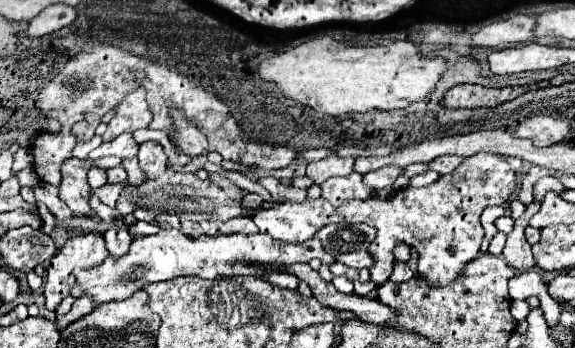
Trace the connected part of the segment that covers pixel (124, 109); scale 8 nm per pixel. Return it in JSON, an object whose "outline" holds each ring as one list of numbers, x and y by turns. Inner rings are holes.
{"outline":[[136,90,132,94,128,94,120,104,120,122,116,124,116,118,114,122,108,124,108,130,106,134,102,136,104,142,110,142,114,140,116,136,110,136,110,134,124,134,124,132,134,132,138,128,146,128,148,122,152,120,152,114,148,110,148,102,146,102,146,92,142,90],[126,128,126,130,124,130],[114,130,114,132,112,132],[124,130,124,132,122,132]]}

